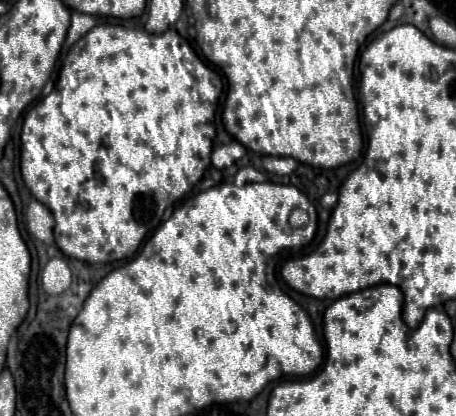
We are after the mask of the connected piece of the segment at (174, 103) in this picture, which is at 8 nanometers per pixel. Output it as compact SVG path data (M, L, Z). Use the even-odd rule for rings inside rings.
M96 25L70 47L59 71L57 86L48 97L44 97L40 103L36 103L24 119L22 157L20 157L22 177L24 177L30 193L40 203L48 205L48 209L54 215L54 221L56 221L54 239L66 257L74 257L74 259L82 259L82 261L90 261L90 263L94 263L94 261L116 261L122 257L130 257L136 253L142 239L160 227L162 215L166 213L166 209L174 201L184 197L200 181L204 171L210 167L212 141L216 135L212 121L214 121L218 97L221 97L220 93L223 93L224 89L222 79L214 69L210 69L202 63L202 59L192 51L190 43L186 39L182 39L176 29L168 29L160 35L154 35L154 33L148 33L144 29L126 29L122 25ZM36 141L42 147L42 151L38 151L38 153L34 153ZM112 185L118 185L120 199L112 197L112 191L114 191Z

